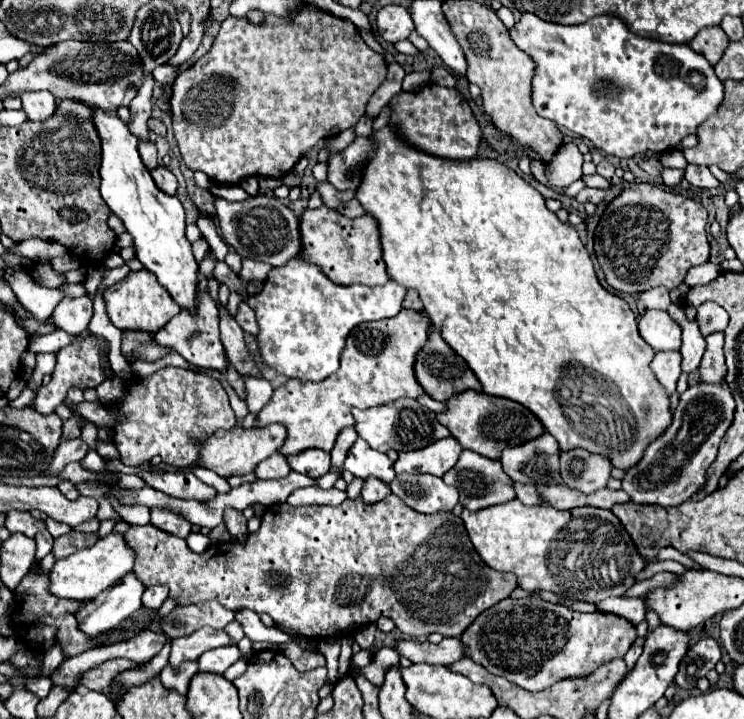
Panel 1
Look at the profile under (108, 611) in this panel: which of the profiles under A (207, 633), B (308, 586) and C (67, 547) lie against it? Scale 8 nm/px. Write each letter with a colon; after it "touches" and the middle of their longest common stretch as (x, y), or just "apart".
A: apart
B: touches (139, 579)
C: apart

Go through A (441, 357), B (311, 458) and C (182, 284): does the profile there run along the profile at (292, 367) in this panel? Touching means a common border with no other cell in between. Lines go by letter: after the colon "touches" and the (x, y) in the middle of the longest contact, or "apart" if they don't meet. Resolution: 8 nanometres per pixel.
A: apart
B: apart
C: apart

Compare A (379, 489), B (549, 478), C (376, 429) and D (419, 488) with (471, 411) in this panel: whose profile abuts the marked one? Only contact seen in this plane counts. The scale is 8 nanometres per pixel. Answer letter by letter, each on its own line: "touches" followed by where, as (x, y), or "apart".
A: apart
B: touches (520, 445)
C: touches (444, 424)
D: apart

